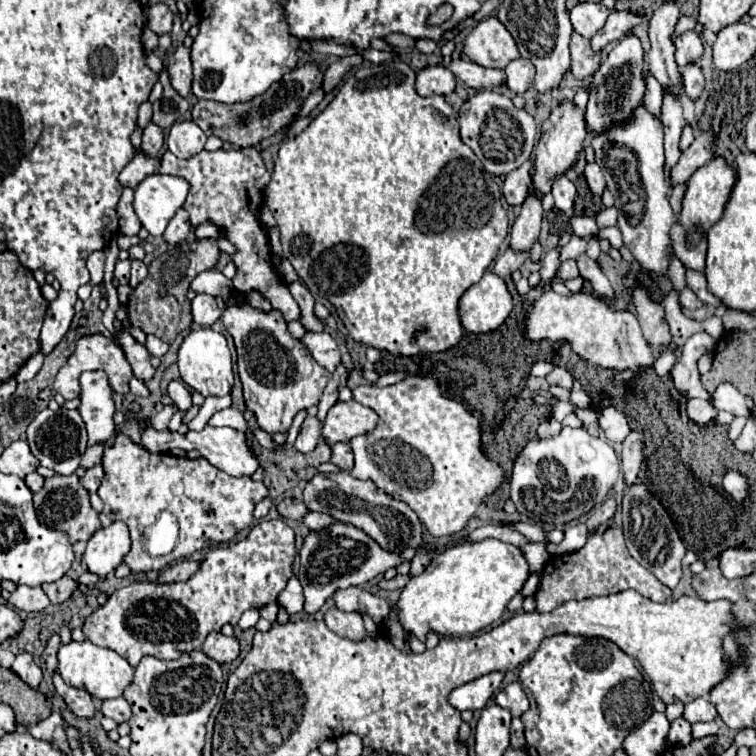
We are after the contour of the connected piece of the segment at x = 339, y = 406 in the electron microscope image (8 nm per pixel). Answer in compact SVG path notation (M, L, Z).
M346 401L336 403L322 425L322 437L328 445L334 445L338 441L350 441L356 435L366 435L378 425L380 417L370 407L364 407L360 403Z

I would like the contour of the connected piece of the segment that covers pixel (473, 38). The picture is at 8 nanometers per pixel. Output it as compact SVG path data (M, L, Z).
M496 19L480 21L464 41L464 53L482 67L504 69L510 61L518 59L518 47L508 29Z

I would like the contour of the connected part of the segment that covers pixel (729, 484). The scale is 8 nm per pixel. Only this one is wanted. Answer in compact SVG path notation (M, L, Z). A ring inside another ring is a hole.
M726 471L722 477L722 487L724 491L740 505L744 505L744 501L750 497L750 483L748 477L742 475L740 471Z

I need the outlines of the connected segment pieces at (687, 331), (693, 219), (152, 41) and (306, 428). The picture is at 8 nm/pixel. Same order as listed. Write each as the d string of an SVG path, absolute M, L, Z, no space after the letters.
M672 289L666 299L664 299L664 307L666 307L666 321L670 325L670 333L672 333L672 341L676 343L676 355L680 355L682 345L686 343L686 339L698 331L706 331L712 333L712 327L702 327L696 321L688 321L688 317L682 315L680 311L680 303L678 303L678 291Z
M720 157L712 159L710 163L700 167L690 177L688 189L686 189L686 195L684 195L684 203L682 203L682 213L672 227L672 249L674 249L676 257L682 261L682 265L686 269L704 271L706 231L710 229L710 225L714 225L722 217L724 205L728 201L728 195L730 195L730 189L732 189L734 183L736 183L736 171L732 169L732 165L728 165Z
M145 27L142 33L142 44L145 52L152 52L158 49L158 39L159 37L148 27Z
M306 417L296 439L296 449L302 453L310 453L318 445L318 441L320 441L320 421L316 417Z

